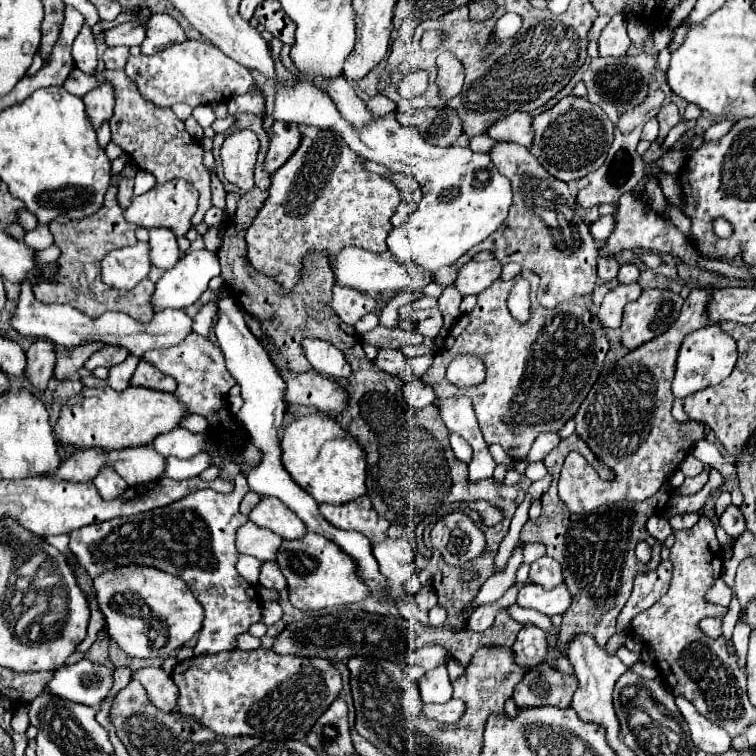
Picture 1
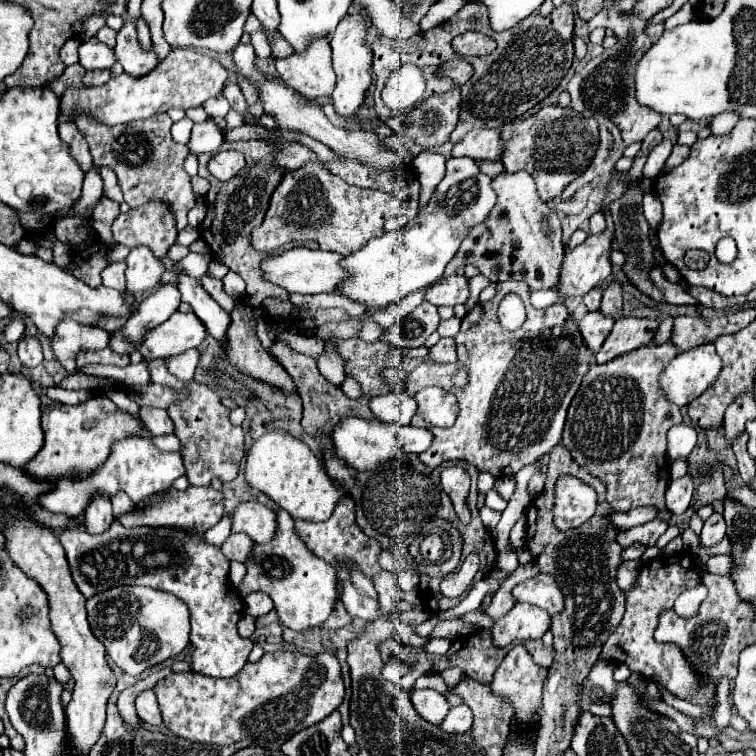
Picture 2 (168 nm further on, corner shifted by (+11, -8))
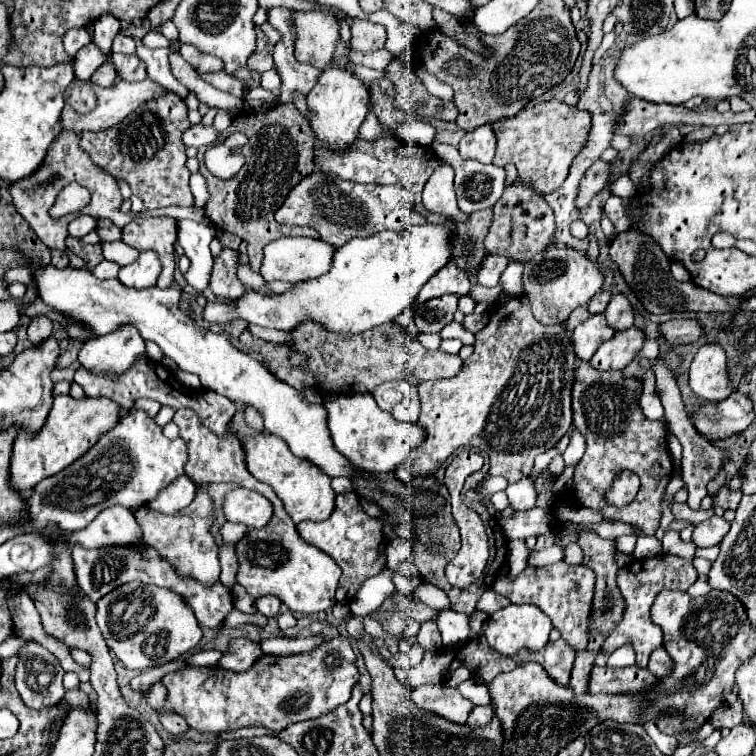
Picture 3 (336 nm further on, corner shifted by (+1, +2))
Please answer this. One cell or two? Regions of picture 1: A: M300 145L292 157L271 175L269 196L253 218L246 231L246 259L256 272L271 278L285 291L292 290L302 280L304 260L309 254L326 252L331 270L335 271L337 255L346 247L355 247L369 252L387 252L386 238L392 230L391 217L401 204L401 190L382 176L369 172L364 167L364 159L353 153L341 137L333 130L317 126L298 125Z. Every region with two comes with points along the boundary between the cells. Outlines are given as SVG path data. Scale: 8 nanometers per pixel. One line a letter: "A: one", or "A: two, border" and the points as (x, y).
A: one

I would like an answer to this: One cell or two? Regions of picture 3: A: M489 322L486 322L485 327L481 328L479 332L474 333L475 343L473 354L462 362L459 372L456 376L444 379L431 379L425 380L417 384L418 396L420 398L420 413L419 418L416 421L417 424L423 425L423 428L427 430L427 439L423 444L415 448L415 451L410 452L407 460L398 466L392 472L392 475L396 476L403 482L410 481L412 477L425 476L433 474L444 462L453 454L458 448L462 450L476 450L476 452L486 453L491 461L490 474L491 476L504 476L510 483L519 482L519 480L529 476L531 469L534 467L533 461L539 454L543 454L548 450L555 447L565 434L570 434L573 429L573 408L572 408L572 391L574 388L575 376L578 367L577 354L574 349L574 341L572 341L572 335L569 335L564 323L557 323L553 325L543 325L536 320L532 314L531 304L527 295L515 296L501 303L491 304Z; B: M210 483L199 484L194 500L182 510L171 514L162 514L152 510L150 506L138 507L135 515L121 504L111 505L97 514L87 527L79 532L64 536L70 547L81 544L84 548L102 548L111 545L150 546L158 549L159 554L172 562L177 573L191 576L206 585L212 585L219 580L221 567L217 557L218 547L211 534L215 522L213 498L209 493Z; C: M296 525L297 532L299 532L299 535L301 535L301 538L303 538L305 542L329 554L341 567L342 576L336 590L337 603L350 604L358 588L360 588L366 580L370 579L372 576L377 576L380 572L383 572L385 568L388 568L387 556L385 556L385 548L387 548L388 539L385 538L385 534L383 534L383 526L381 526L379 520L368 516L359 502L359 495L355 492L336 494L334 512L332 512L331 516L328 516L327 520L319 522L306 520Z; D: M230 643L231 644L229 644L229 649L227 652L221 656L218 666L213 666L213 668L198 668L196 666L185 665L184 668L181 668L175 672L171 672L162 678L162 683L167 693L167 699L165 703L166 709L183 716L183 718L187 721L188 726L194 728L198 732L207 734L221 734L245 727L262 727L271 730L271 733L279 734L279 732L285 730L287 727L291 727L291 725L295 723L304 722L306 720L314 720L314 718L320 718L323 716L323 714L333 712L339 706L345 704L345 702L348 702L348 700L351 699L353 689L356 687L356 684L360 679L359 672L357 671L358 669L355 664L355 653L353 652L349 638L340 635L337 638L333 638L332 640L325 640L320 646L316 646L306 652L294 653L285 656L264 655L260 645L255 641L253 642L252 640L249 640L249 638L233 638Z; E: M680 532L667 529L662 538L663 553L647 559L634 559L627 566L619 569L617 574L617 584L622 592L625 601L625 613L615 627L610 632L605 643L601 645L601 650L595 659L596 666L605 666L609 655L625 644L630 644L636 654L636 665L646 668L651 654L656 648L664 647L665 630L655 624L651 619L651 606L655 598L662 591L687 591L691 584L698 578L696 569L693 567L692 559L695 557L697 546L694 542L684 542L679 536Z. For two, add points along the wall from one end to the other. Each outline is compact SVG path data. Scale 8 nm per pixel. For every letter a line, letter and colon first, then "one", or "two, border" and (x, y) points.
A: one
B: two, border (134, 515), (140, 529), (144, 543)
C: one
D: two, border (263, 655), (242, 671), (234, 671), (218, 666)
E: two, border (664, 553), (671, 553), (691, 560)

